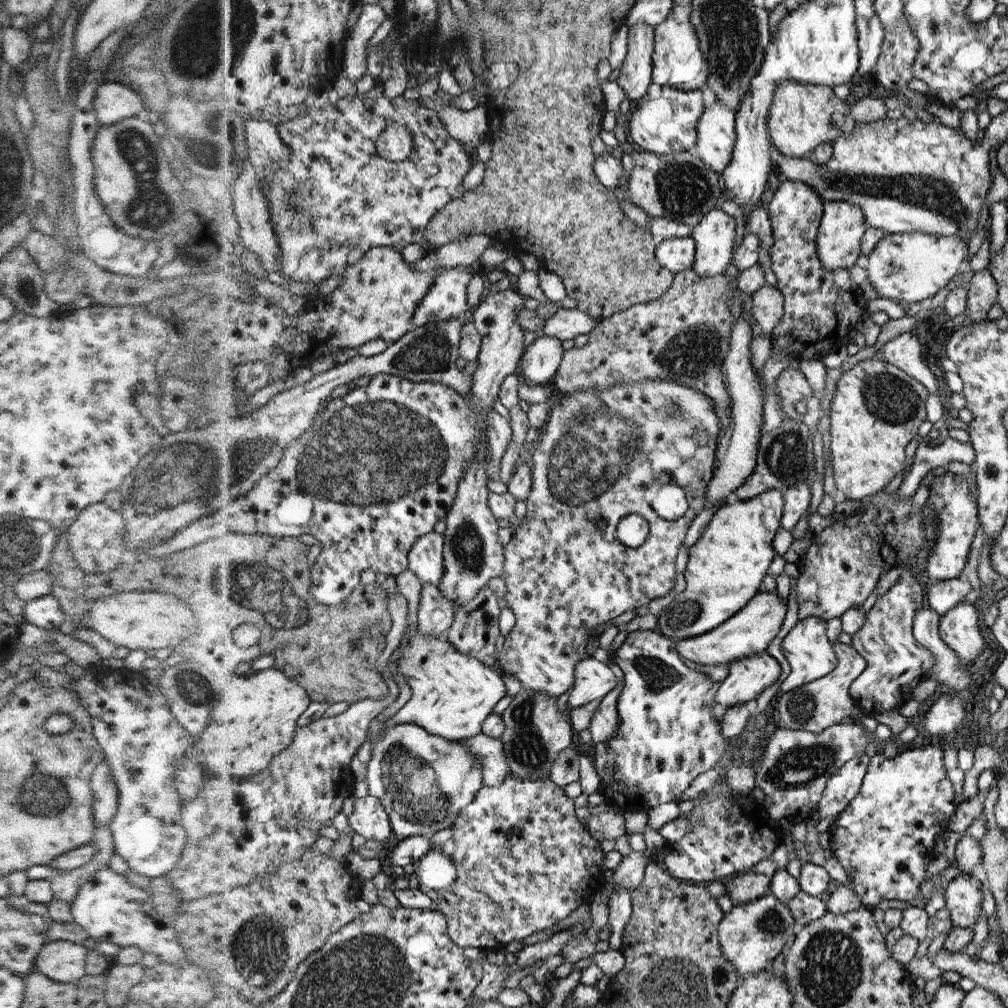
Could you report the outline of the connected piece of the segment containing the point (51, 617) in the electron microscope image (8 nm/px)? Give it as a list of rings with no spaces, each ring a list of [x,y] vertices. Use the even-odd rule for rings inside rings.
[[[51,595],[40,596],[29,601],[23,611],[25,622],[49,631],[60,630],[60,625],[64,622],[64,613],[58,601]]]

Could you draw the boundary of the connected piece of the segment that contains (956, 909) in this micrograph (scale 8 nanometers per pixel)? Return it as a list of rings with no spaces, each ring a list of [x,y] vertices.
[[[967,873],[954,877],[943,891],[954,927],[969,928],[978,920],[978,906],[982,904],[980,883],[972,873]]]

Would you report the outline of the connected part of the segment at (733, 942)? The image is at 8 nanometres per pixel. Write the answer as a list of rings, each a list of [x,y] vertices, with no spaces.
[[[770,892],[759,899],[734,905],[719,924],[719,943],[723,954],[737,970],[741,980],[748,975],[757,975],[770,968],[786,943],[796,940],[798,925],[794,913],[787,904]]]

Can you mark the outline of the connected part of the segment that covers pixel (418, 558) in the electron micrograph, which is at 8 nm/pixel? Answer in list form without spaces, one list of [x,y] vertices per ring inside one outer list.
[[[436,531],[421,536],[411,550],[411,570],[424,584],[438,585],[446,574],[445,533]]]

